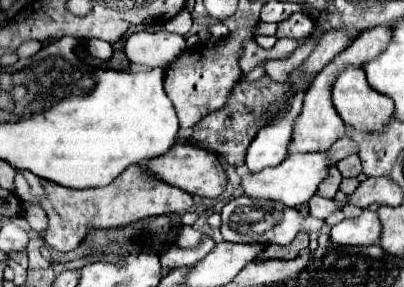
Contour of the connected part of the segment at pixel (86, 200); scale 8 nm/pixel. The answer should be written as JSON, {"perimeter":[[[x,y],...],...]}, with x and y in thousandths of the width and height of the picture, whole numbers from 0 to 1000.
{"perimeter":[[[324,575],[324,589],[309,589],[275,645],[240,652],[240,659],[171,659],[171,652],[111,631],[77,596],[52,596],[52,603],[77,645],[82,672],[97,679],[101,718],[121,763],[116,798],[106,812],[106,840],[111,854],[141,875],[181,875],[225,798],[309,791],[364,756],[418,749],[418,742],[448,749],[478,714],[478,693],[468,672],[438,652],[418,652],[413,638],[374,617],[354,589],[354,575]]]}

